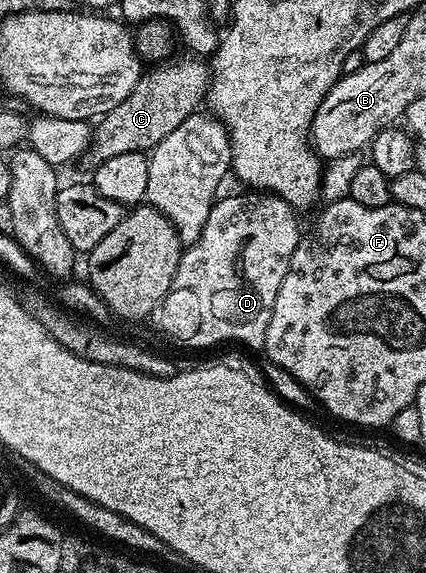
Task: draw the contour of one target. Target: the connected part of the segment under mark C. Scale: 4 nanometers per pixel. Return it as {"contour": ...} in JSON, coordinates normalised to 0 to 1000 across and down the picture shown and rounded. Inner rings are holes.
{"contour":[[[411,101],[345,122],[329,134],[319,155],[310,155],[272,190],[228,209],[207,262],[209,276],[221,276],[223,286],[254,281],[254,274],[272,274],[279,267],[359,264],[385,239],[394,239],[394,232],[404,232],[404,225],[413,225],[413,218],[423,218],[423,211],[477,185],[484,161],[493,157],[495,119],[486,112],[481,117],[472,101],[437,101],[446,103]]]}

